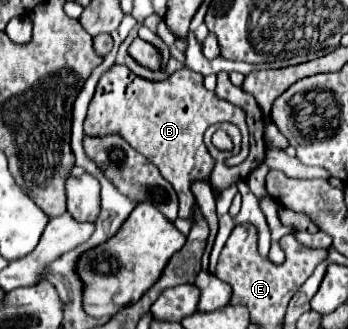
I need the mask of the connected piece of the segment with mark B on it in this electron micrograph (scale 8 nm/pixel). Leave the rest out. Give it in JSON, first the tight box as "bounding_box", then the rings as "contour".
{"bounding_box":[83,64,249,218],"contour":[[[113,64],[97,84],[83,128],[87,136],[119,134],[125,142],[129,142],[133,150],[143,154],[159,168],[159,172],[163,172],[167,182],[177,186],[178,217],[193,218],[193,208],[197,204],[191,192],[193,180],[209,182],[215,164],[205,148],[203,134],[211,124],[217,122],[233,122],[239,128],[241,150],[227,159],[226,165],[232,167],[241,164],[249,154],[249,131],[243,110],[209,92],[203,86],[201,74],[181,68],[161,82],[151,82],[133,74],[125,64]]]}

